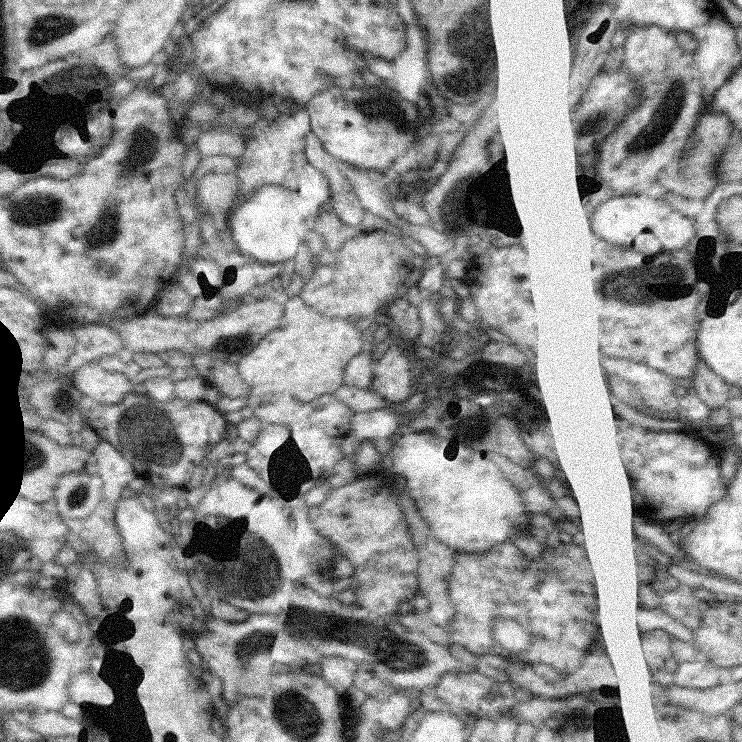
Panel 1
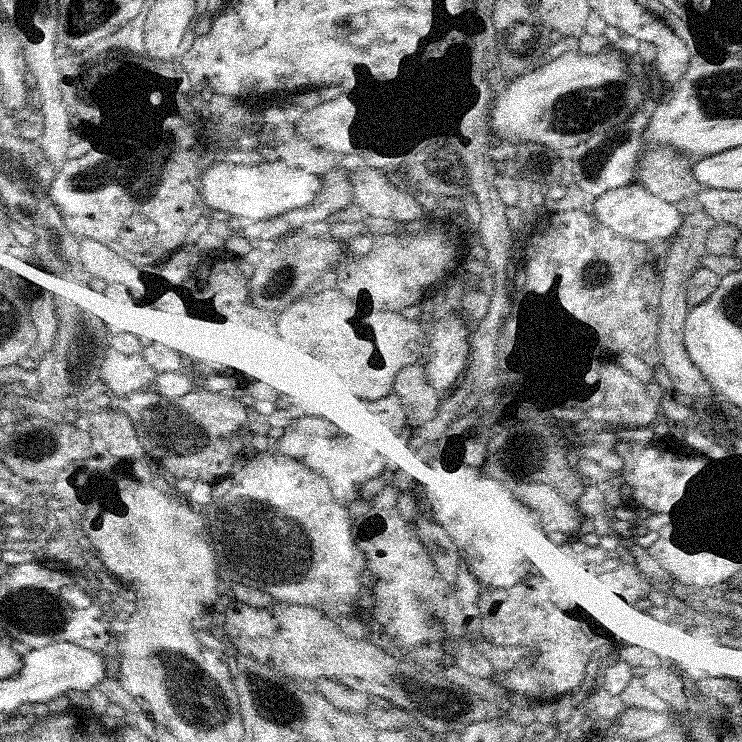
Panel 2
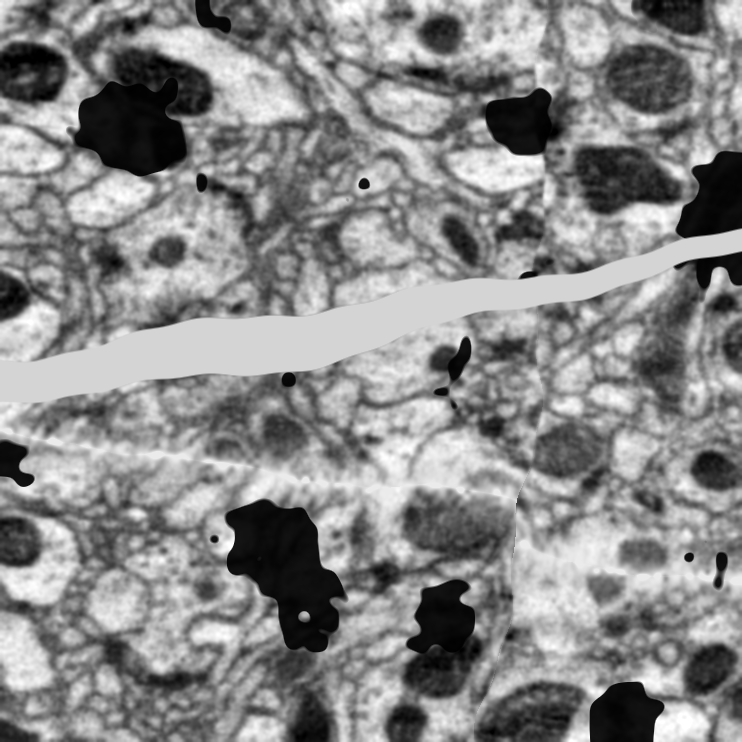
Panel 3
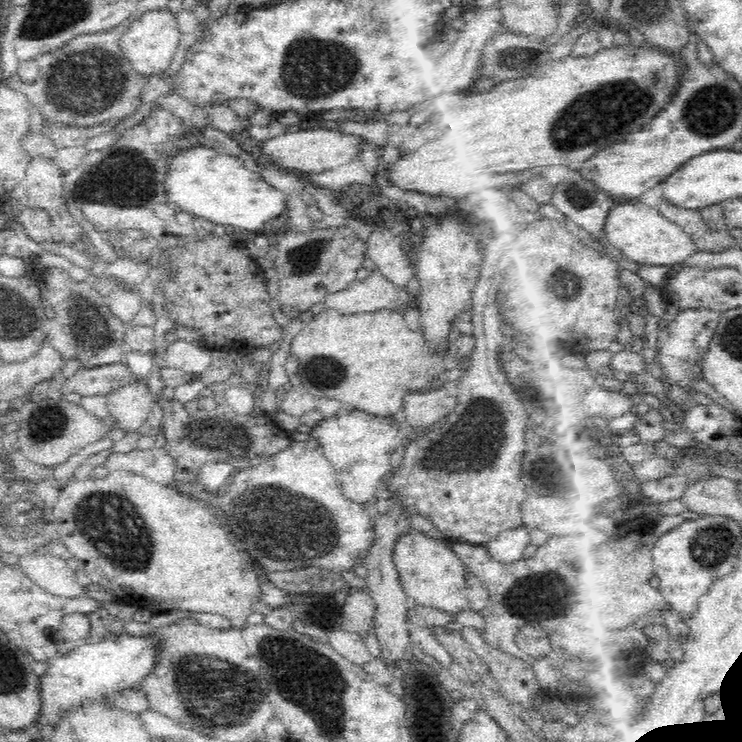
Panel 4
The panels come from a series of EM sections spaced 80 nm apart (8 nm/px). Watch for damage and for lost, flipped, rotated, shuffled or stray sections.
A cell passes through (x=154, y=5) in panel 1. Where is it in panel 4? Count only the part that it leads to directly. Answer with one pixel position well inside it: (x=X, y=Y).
(x=150, y=46)

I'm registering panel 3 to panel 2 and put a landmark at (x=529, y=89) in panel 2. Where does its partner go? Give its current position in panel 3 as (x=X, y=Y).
(x=240, y=67)

